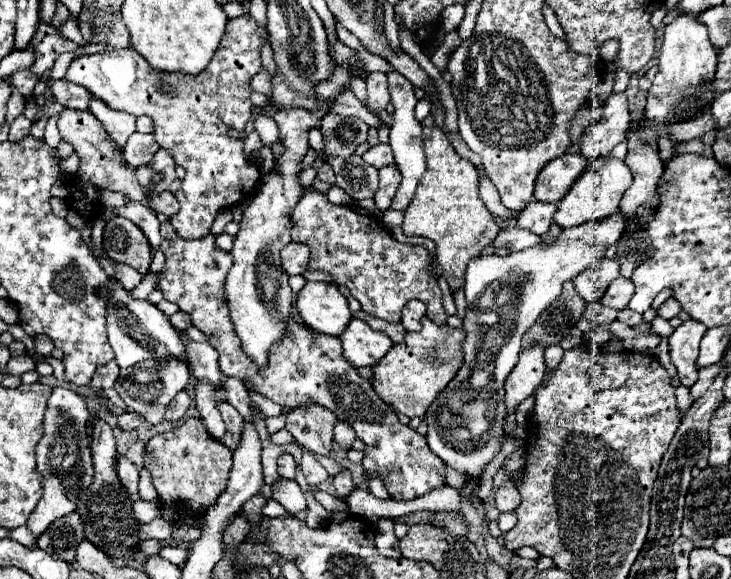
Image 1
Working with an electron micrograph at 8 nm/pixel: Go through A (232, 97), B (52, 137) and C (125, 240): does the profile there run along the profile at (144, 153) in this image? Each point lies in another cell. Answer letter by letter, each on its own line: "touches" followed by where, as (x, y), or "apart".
A: touches (155, 140)
B: apart
C: apart

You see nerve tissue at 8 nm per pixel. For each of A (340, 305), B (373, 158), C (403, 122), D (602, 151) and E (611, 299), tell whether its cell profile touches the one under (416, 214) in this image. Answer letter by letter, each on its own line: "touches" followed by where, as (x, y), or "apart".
A: apart
B: apart
C: touches (425, 166)
D: apart
E: apart

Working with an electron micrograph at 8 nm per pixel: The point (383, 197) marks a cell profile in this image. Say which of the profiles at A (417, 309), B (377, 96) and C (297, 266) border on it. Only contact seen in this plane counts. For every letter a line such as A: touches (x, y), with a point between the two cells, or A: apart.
A: apart
B: apart
C: apart

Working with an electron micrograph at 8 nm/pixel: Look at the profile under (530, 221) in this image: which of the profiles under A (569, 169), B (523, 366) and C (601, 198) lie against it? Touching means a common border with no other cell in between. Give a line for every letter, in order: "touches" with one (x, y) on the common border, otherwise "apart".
A: touches (544, 201)
B: apart
C: touches (554, 213)

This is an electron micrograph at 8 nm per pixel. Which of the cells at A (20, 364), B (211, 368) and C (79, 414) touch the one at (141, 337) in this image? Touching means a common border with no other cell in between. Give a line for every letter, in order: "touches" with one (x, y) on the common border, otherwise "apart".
A: apart
B: touches (185, 349)
C: apart

